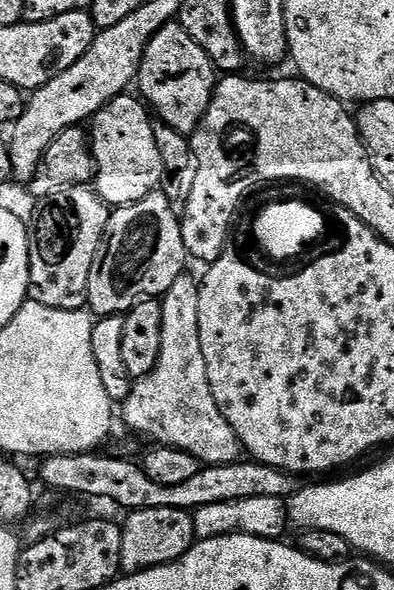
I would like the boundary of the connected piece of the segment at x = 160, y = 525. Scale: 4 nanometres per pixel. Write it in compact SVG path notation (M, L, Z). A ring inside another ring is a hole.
M159 507L128 511L122 519L121 572L145 571L178 561L197 542L196 521L191 511Z

